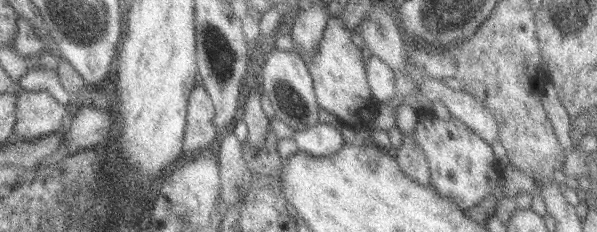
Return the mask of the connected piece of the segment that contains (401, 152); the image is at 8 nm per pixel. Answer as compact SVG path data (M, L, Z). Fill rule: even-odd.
M412 133L401 134L401 145L397 148L397 155L394 157L399 170L407 178L417 182L417 184L429 186L429 171L422 151L416 145Z

